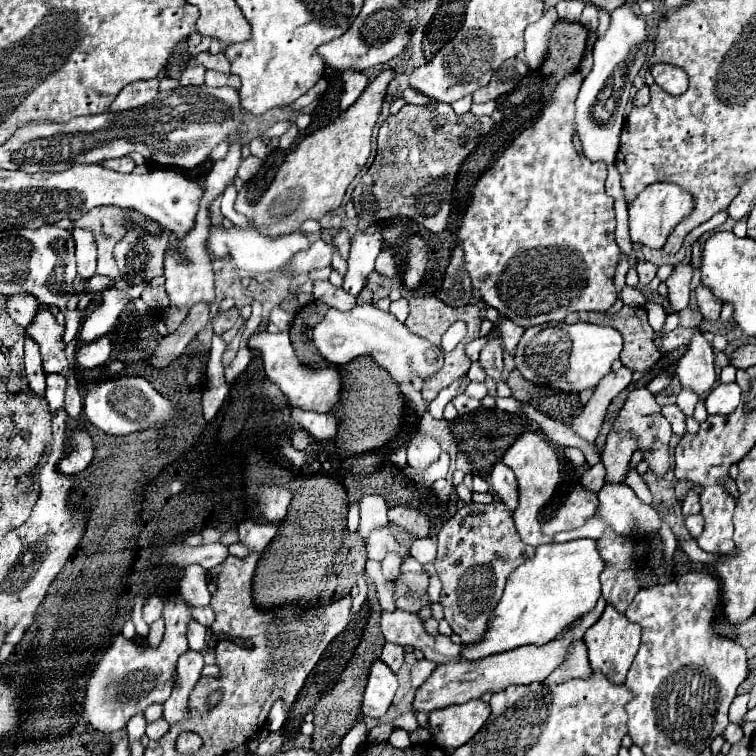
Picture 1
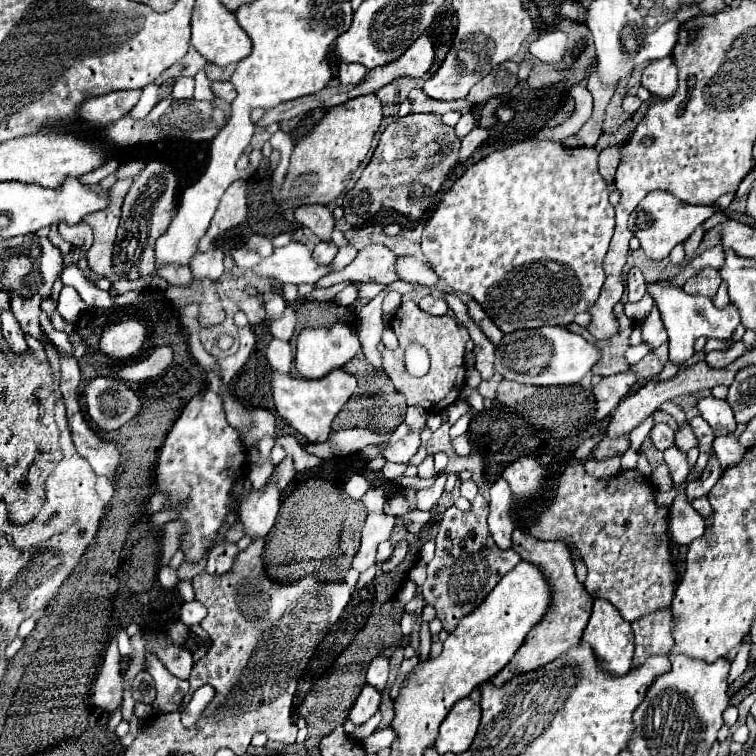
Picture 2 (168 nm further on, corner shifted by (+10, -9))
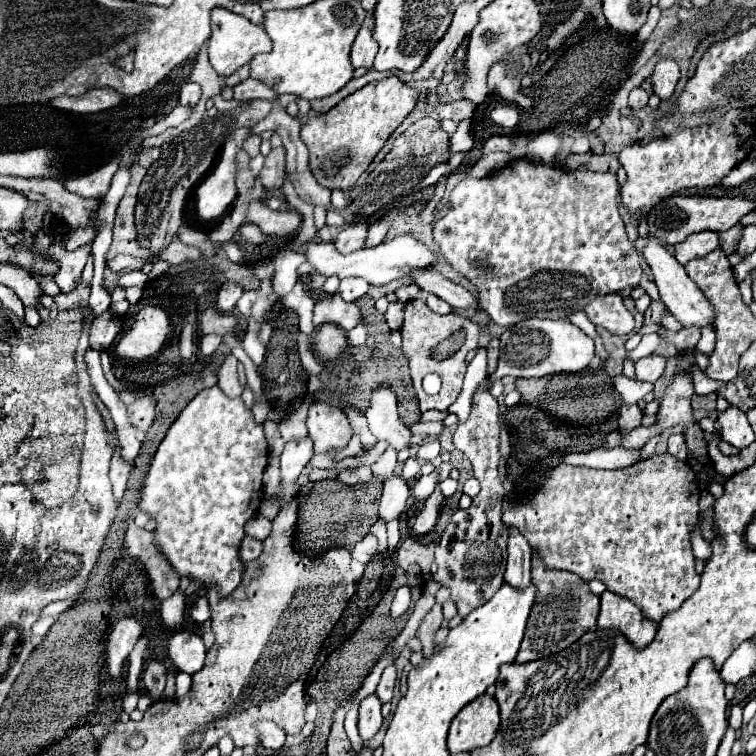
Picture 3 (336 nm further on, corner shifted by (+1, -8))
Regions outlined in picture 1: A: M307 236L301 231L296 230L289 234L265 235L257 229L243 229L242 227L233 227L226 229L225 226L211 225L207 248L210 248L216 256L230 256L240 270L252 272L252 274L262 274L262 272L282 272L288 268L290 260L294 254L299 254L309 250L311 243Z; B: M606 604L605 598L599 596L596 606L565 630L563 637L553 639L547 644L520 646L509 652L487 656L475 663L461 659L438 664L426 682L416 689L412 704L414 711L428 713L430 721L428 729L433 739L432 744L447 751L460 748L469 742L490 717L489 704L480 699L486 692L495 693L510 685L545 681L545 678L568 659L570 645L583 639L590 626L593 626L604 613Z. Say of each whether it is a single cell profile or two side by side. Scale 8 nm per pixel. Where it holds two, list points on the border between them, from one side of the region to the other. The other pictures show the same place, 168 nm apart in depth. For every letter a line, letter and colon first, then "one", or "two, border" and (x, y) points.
A: one
B: two, border (479, 699), (469, 699), (465, 702), (446, 705), (428, 713)

